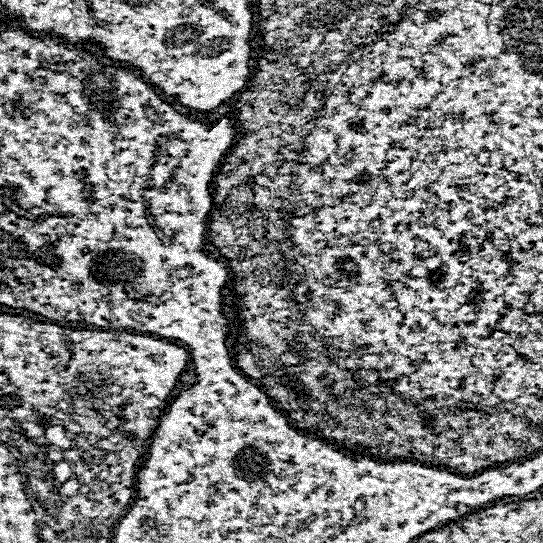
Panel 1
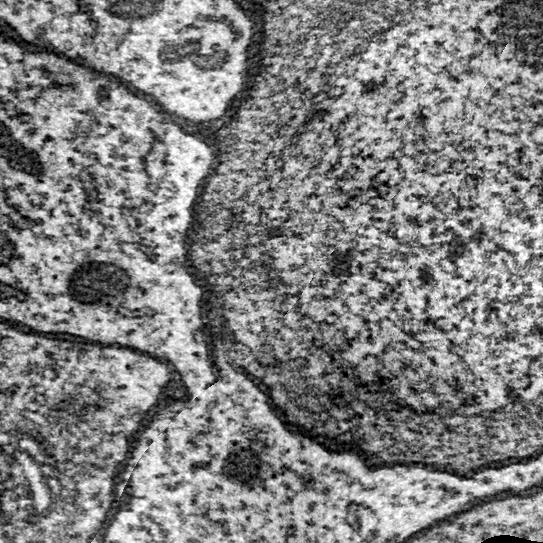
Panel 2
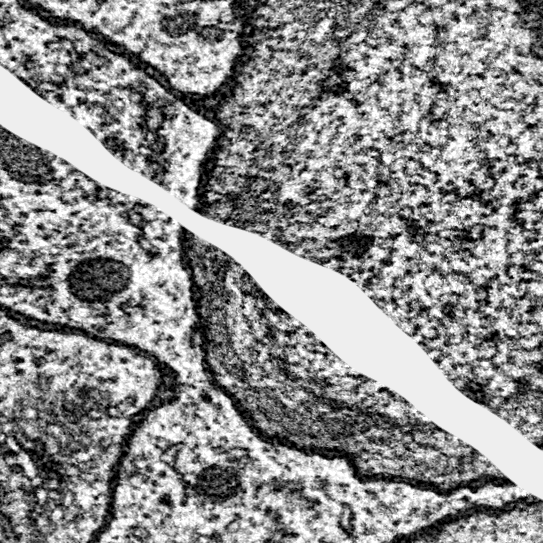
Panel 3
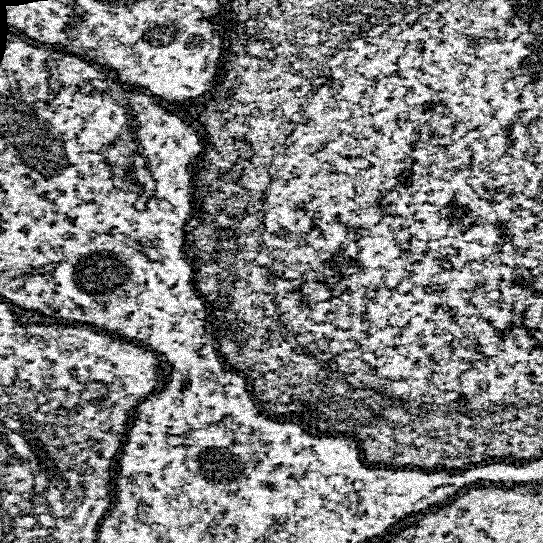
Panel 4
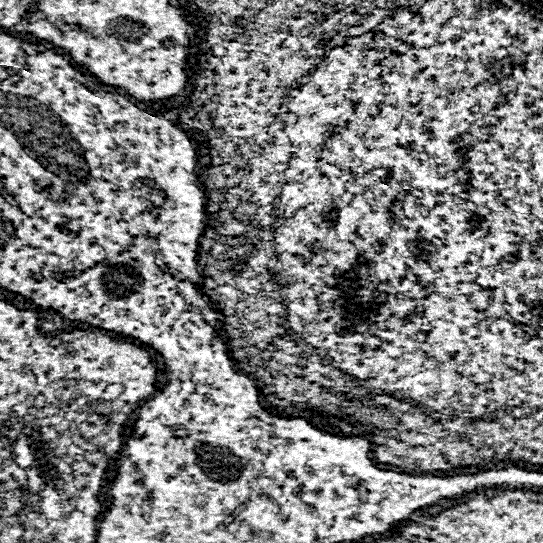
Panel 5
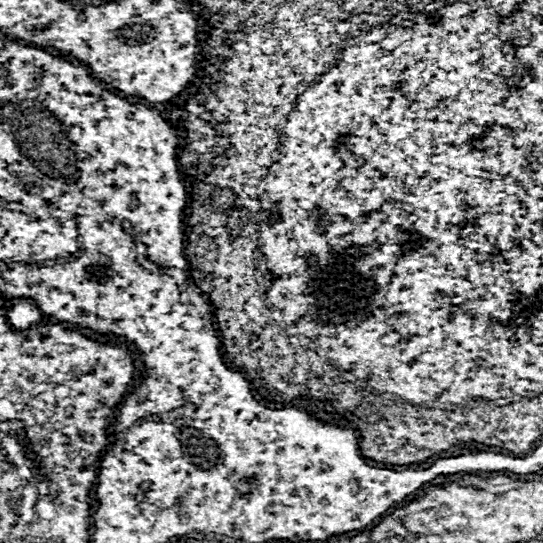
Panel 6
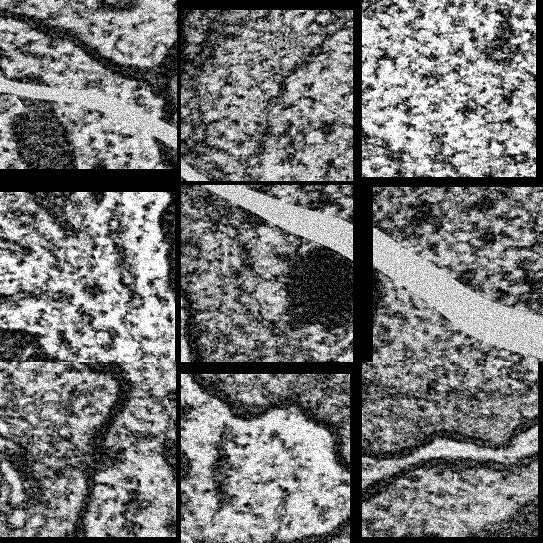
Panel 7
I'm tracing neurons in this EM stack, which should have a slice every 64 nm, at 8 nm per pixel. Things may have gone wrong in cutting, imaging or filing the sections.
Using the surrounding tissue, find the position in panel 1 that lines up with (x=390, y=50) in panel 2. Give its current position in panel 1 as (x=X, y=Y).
(x=400, y=41)

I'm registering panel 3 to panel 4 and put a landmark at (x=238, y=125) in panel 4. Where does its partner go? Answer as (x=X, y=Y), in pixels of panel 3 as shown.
(x=245, y=115)

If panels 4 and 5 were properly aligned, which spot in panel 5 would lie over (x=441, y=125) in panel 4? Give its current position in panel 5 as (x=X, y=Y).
(x=423, y=121)

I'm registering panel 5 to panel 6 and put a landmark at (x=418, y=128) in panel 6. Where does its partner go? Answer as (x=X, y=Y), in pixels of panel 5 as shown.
(x=401, y=123)

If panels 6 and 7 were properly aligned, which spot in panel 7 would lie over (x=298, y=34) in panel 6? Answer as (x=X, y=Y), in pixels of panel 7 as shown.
(x=288, y=16)

